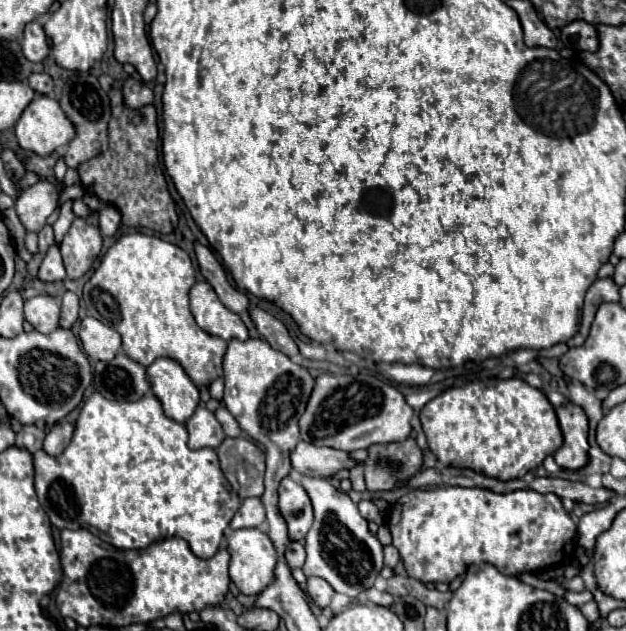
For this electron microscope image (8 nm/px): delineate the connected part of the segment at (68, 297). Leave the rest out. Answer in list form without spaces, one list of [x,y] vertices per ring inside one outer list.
[[[65,292],[63,306],[61,306],[61,322],[59,326],[69,330],[79,318],[79,298],[73,292]]]

